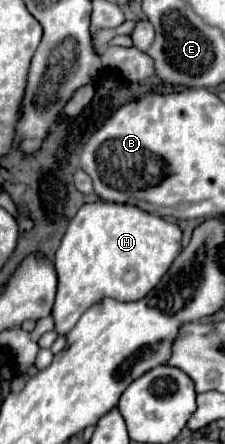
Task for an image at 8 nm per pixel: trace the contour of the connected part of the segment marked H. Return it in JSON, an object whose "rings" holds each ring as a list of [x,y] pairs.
{"rings":[[[94,201],[84,203],[62,237],[54,257],[58,293],[52,309],[58,335],[66,335],[82,313],[104,297],[116,301],[142,299],[170,269],[182,247],[182,229],[136,205]]]}

